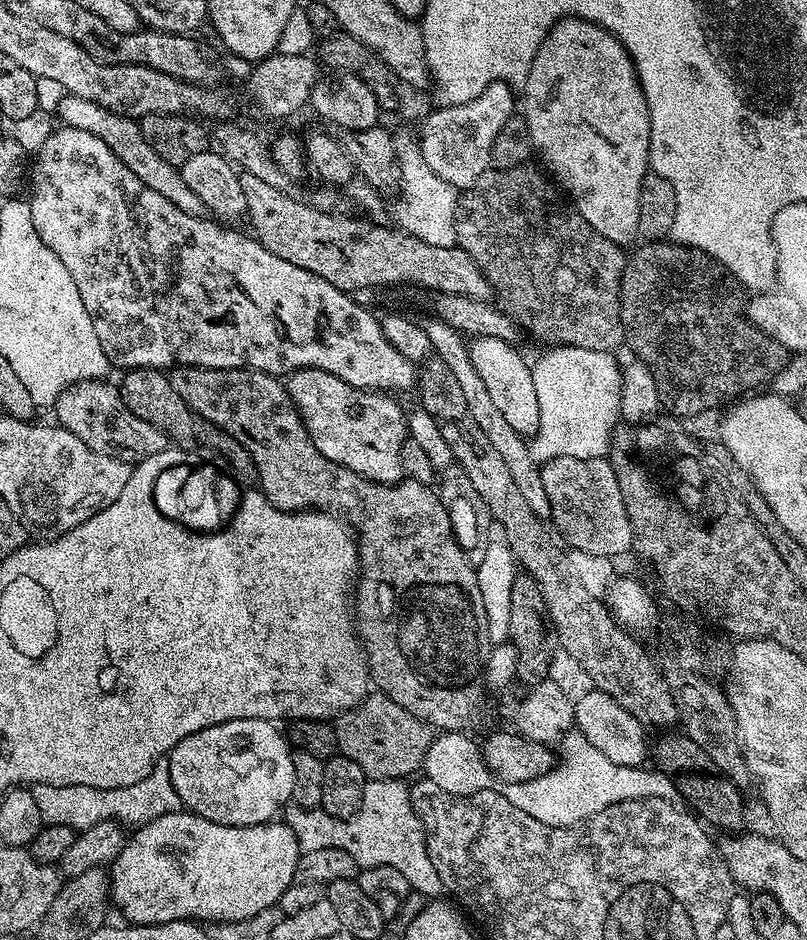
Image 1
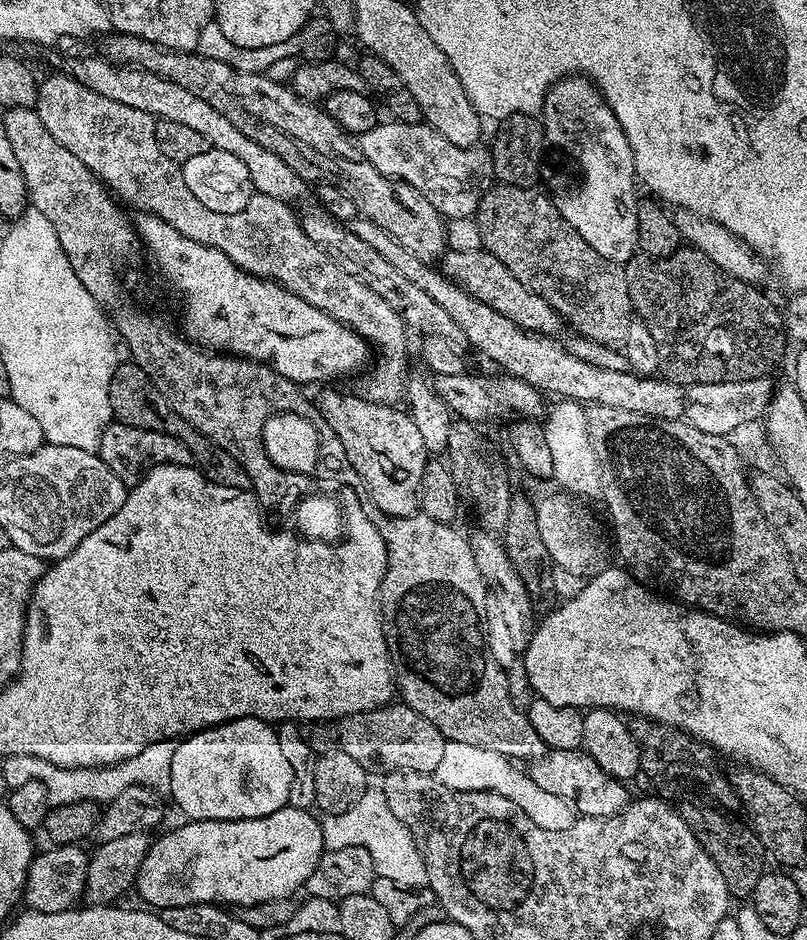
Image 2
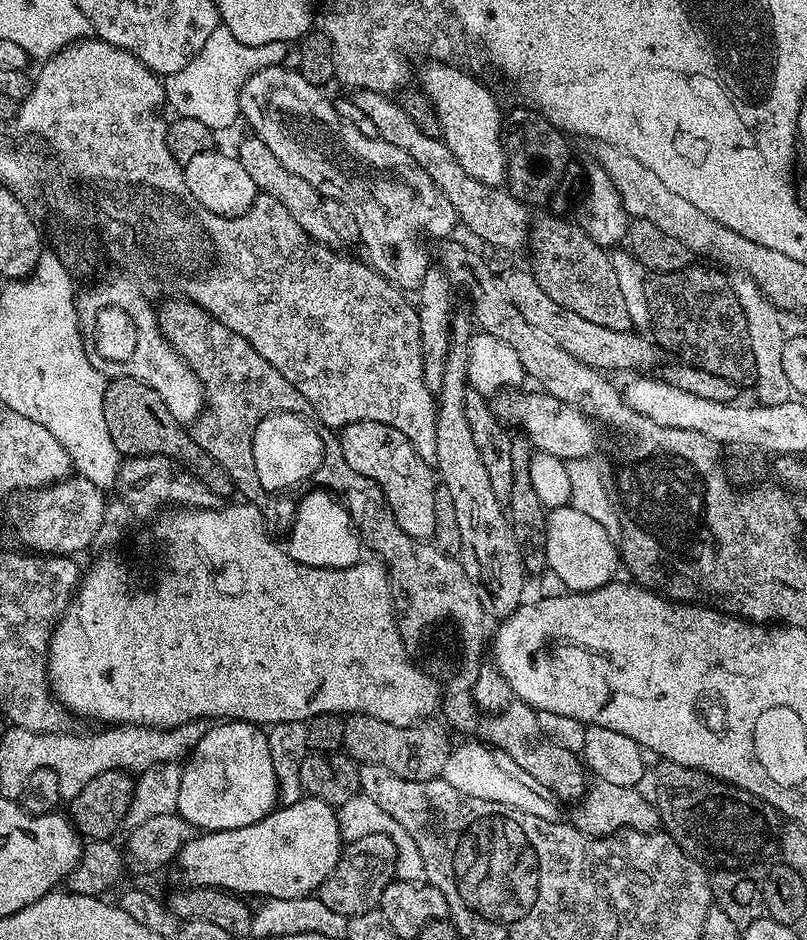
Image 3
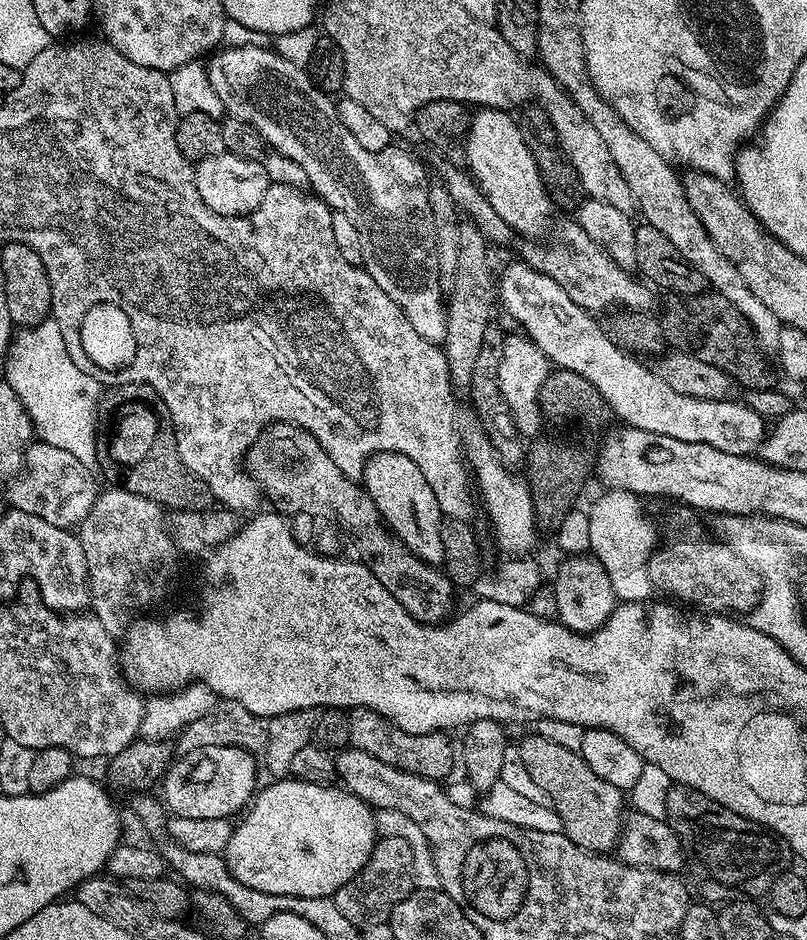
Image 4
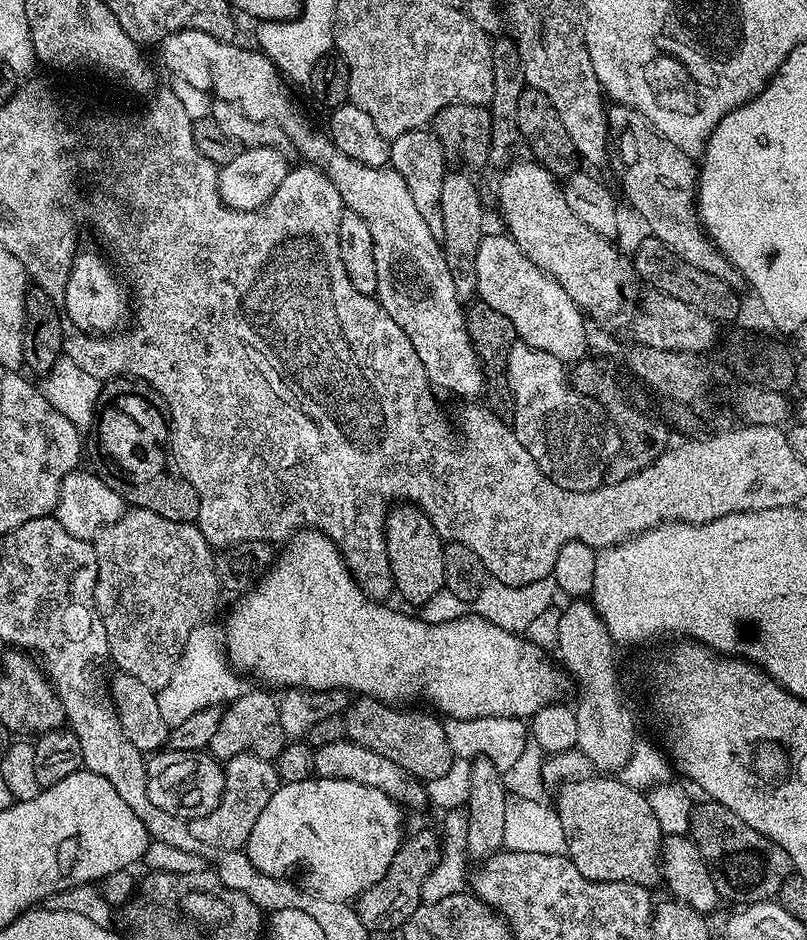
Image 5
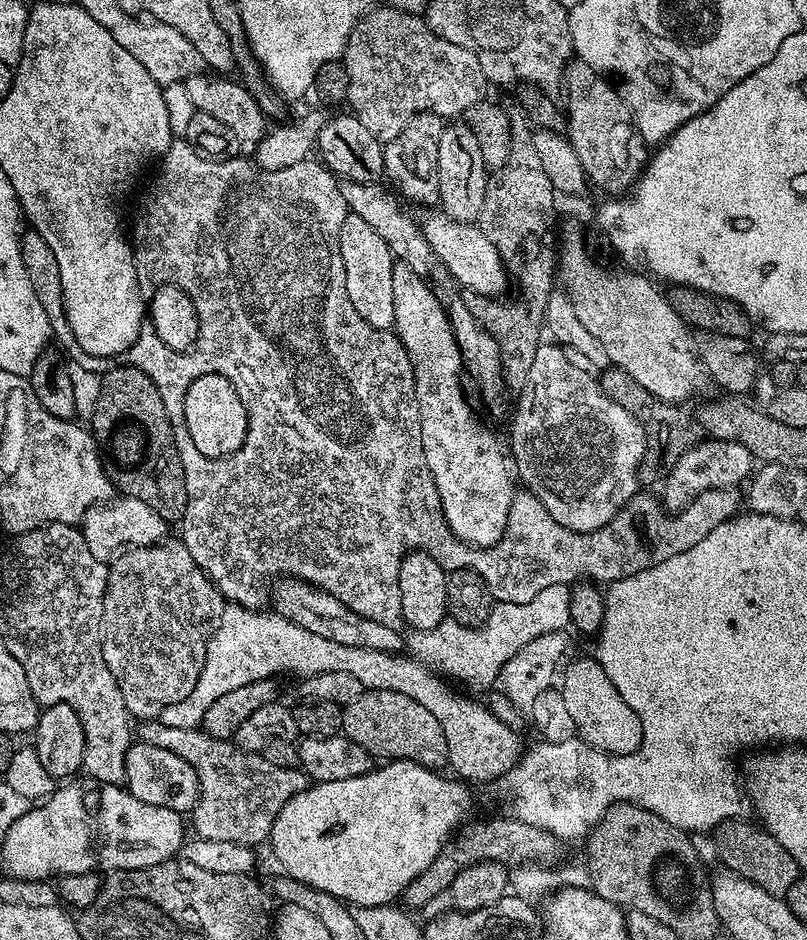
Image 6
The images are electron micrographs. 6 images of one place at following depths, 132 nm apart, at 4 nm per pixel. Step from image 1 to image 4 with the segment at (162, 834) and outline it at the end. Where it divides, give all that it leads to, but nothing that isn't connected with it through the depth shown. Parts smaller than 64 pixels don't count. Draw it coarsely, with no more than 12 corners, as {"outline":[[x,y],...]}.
{"outline":[[280,778],[233,827],[229,870],[266,894],[335,897],[373,809]]}

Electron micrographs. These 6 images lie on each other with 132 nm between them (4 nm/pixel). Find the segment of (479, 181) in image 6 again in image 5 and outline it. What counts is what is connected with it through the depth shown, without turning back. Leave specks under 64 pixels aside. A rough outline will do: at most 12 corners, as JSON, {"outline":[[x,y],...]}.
{"outline":[[445,171],[442,247],[462,302],[476,296],[486,235],[469,173]]}

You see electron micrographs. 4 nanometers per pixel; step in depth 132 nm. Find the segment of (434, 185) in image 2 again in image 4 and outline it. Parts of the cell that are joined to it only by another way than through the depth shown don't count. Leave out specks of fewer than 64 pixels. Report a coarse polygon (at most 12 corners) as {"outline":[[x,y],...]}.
{"outline":[[271,47],[207,61],[233,120],[306,170],[362,266],[446,338],[428,188],[362,147],[333,97]]}

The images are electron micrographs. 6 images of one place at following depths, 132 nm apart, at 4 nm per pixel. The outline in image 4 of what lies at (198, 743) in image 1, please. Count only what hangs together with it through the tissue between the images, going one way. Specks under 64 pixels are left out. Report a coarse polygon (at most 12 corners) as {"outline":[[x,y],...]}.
{"outline":[[225,744],[179,759],[163,803],[182,818],[235,817],[258,791],[253,753]]}

